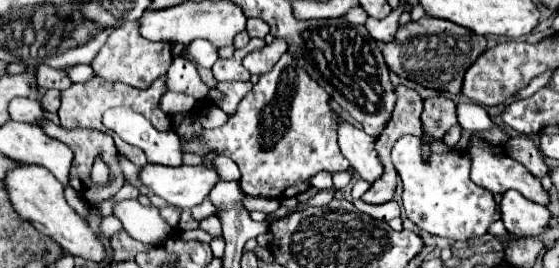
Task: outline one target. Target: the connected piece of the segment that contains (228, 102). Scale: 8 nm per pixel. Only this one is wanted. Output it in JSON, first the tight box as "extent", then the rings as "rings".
{"extent":[217,81,253,115],"rings":[[[225,81],[225,83],[219,83],[217,89],[221,89],[223,95],[225,95],[225,99],[221,101],[221,109],[225,113],[233,115],[237,111],[237,107],[239,107],[239,101],[251,91],[251,87],[253,87],[251,81],[247,81],[247,83],[241,83],[241,81],[233,81],[233,83]]]}

